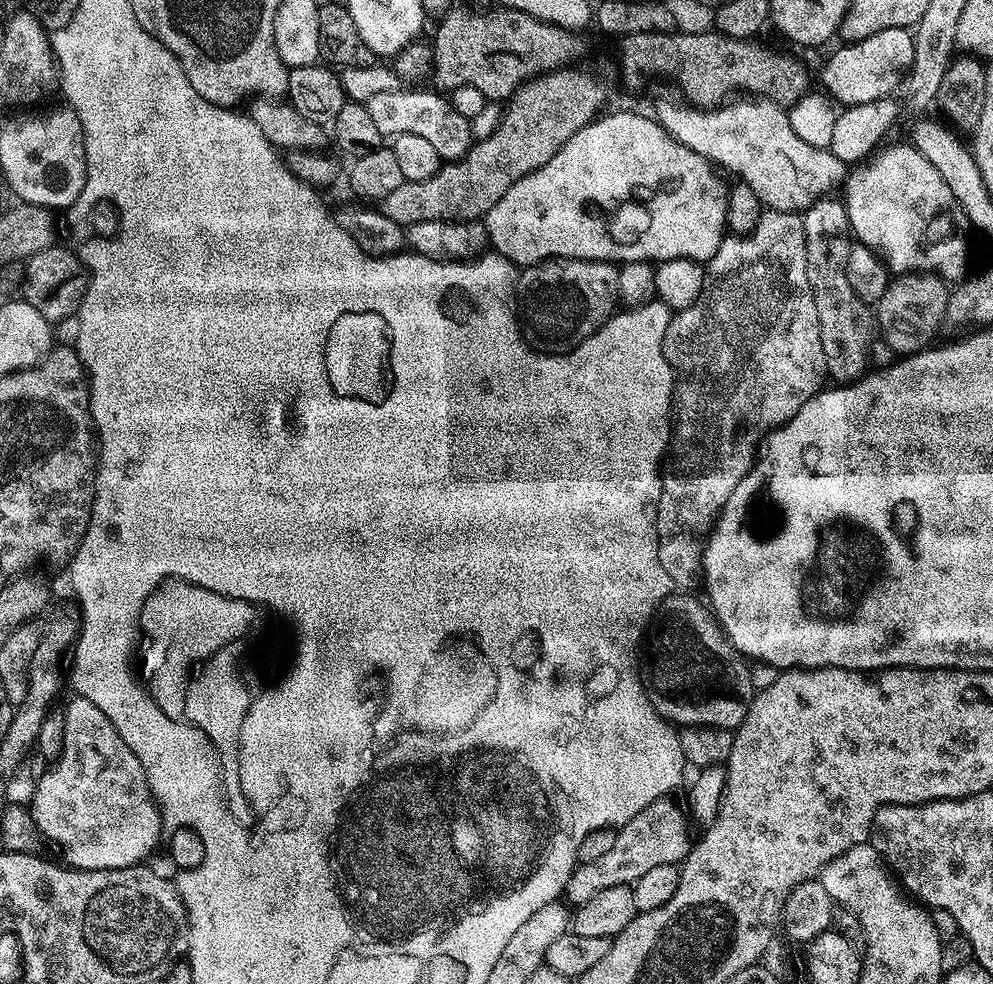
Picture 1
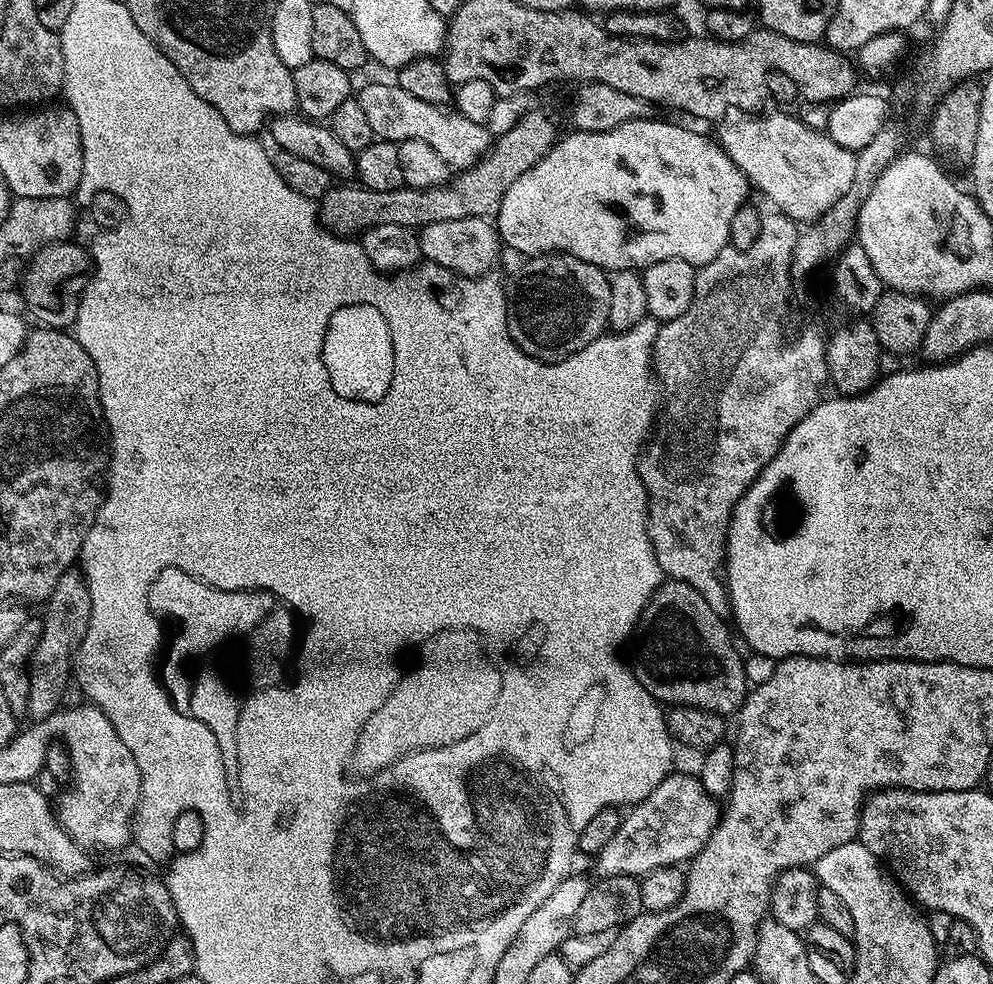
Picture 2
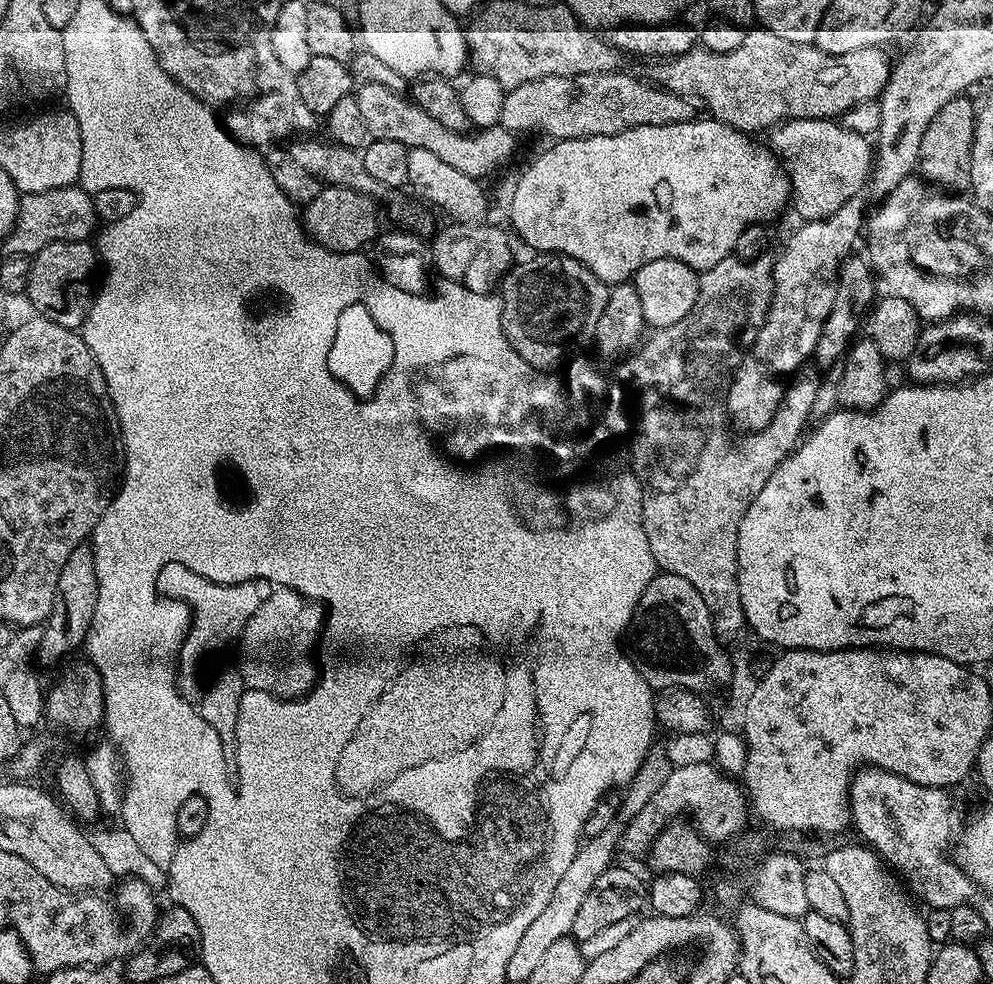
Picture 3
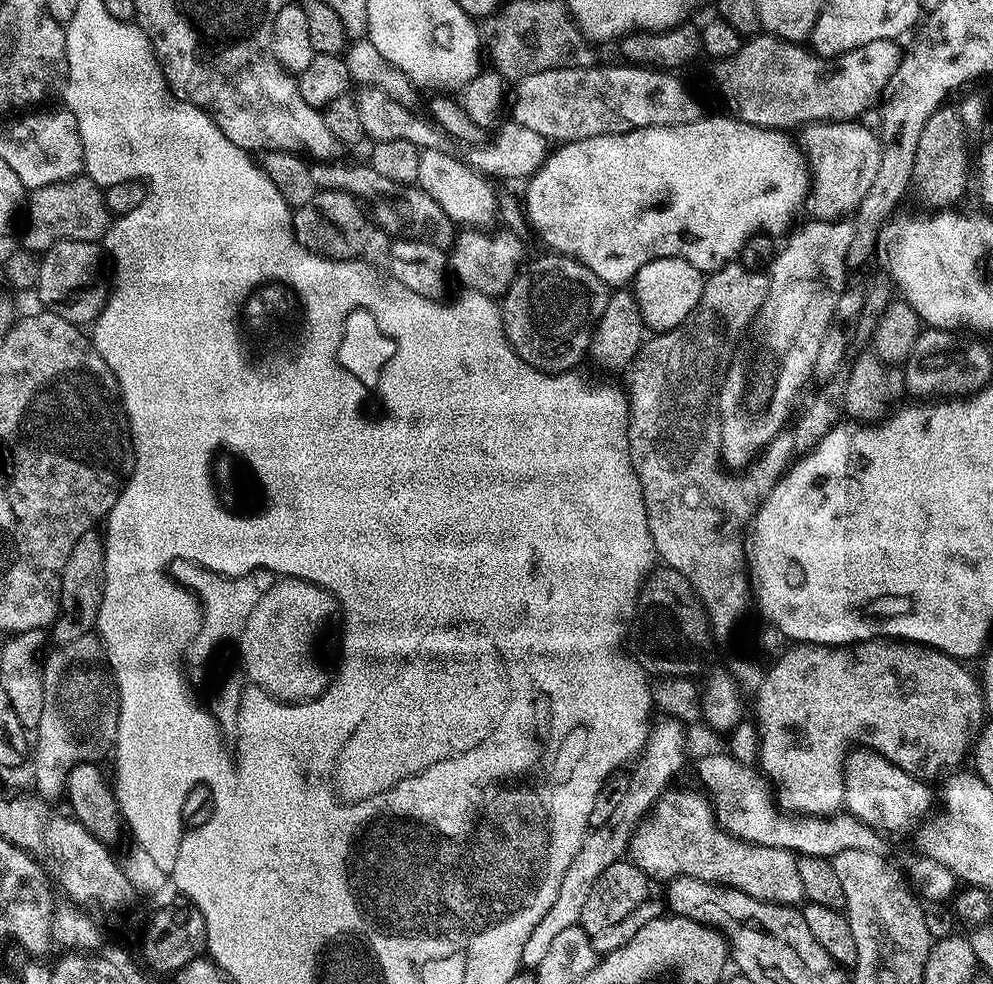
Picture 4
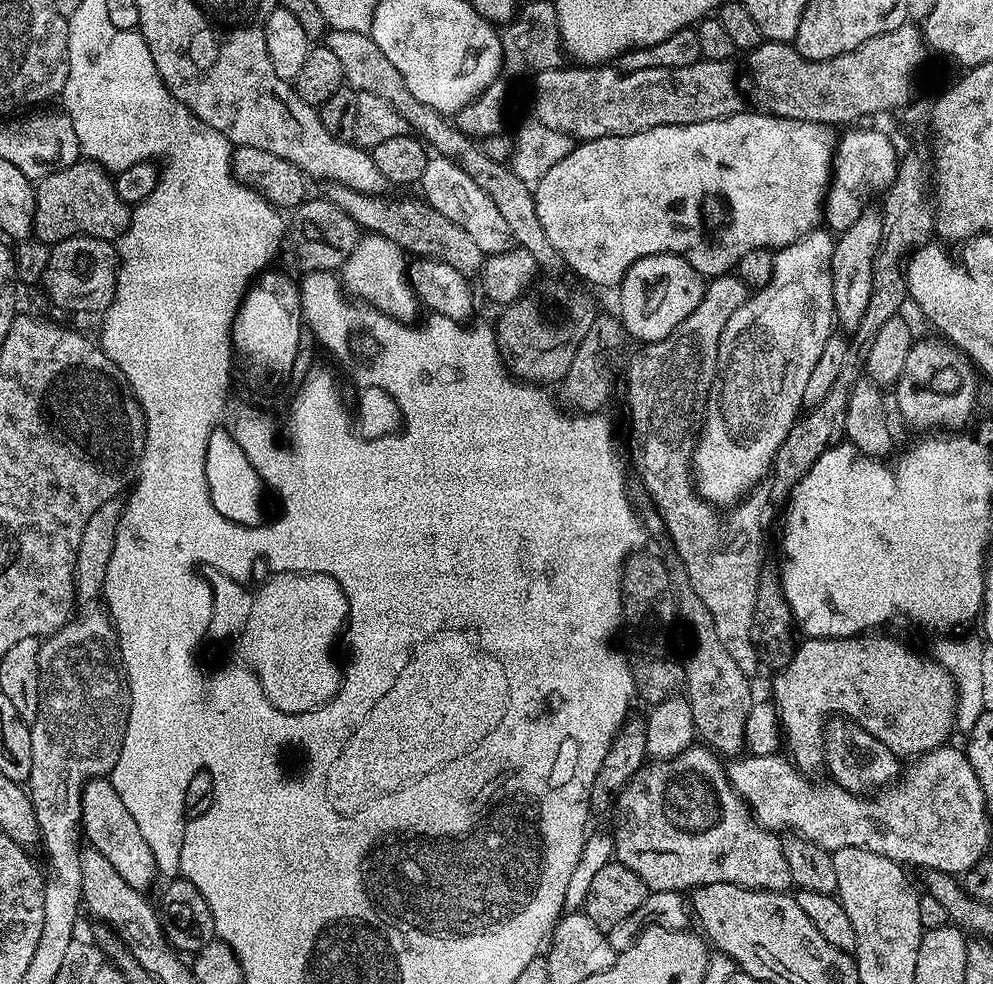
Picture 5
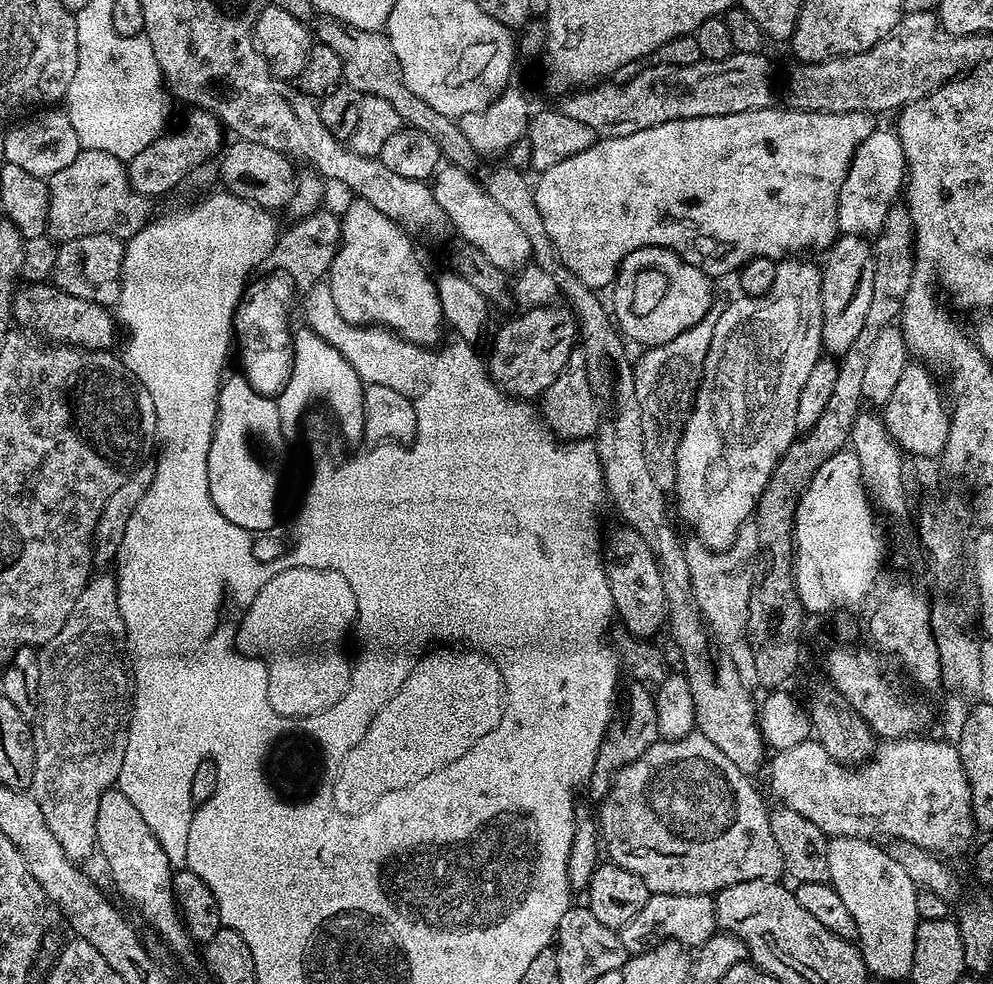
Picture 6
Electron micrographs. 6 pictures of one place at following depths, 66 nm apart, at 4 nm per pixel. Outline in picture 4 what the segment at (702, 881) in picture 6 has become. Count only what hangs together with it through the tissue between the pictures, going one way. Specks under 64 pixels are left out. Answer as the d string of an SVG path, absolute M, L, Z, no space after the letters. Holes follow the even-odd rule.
M671 792L656 801L650 818L642 819L632 835L630 859L649 878L667 882L677 880L680 876L689 876L706 884L737 888L750 894L750 898L771 904L796 906L805 899L798 874L797 853L789 852L787 848L771 848L740 840L725 831L719 823L711 824L708 821L708 812L702 801L696 800L693 804L688 804L686 793ZM684 819L692 824L684 825L680 821Z

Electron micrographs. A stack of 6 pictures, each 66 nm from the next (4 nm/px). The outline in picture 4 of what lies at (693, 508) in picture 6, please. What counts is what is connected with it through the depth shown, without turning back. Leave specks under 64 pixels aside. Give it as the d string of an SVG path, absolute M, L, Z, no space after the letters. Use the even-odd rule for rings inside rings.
M812 220L807 223L800 229L797 227L777 251L768 276L766 298L751 319L746 332L748 337L745 338L740 353L733 358L728 369L723 369L722 379L718 384L720 455L723 463L727 467L729 464L732 467L729 469L732 470L747 469L768 447L768 443L785 431L793 415L792 403L795 402L796 395L803 390L804 383L812 380L814 361L818 359L822 338L826 338L828 328L834 324L832 315L835 314L836 303L844 292L844 274L850 270L848 247L852 237L852 224L827 220Z

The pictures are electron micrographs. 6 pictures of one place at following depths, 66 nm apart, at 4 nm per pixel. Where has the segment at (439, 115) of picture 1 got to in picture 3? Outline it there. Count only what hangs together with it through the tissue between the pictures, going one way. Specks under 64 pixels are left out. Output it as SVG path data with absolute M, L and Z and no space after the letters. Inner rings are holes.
M361 83L354 92L362 119L368 127L369 137L377 140L393 140L402 142L411 150L421 148L430 150L442 158L442 162L449 163L462 174L485 178L495 168L500 168L516 152L517 133L506 130L501 124L492 128L481 128L471 134L455 132L442 126L436 119L430 118L426 110L412 103L407 95L391 92L386 86Z

